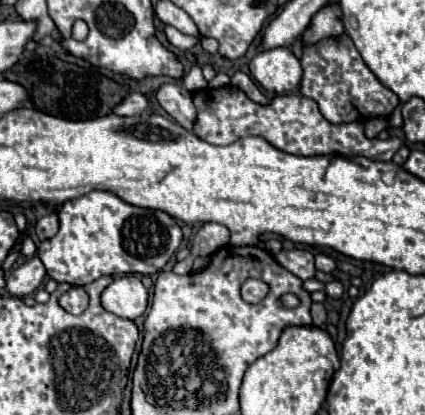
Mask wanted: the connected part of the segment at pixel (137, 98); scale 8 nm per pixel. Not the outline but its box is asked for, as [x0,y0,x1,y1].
[117,93,149,115]

